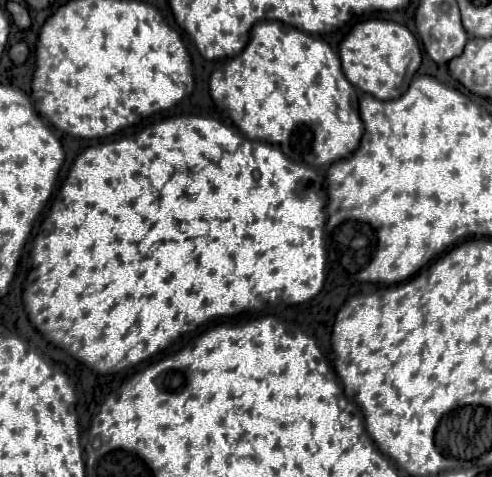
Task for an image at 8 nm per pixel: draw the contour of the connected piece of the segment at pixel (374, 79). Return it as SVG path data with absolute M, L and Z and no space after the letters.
M381 19L357 23L343 39L339 47L339 57L345 77L359 91L369 93L377 99L401 97L401 93L405 93L405 89L409 87L409 83L421 67L421 49L415 35L405 25Z

